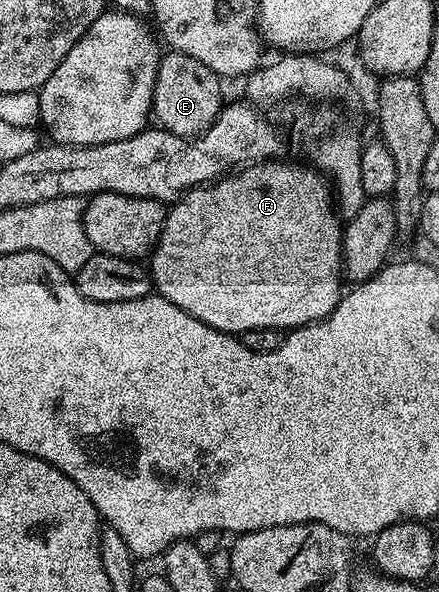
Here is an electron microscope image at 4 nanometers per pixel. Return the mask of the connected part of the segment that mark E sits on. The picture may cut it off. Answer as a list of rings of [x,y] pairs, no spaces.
[[[167,52],[163,56],[154,88],[153,116],[158,117],[157,124],[178,137],[193,139],[208,132],[222,109],[223,78],[218,77],[204,63],[192,59],[192,55]]]

